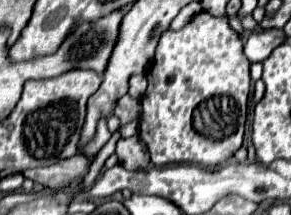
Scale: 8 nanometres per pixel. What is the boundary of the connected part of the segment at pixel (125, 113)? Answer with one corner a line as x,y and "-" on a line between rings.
125,94
123,98
119,98
119,102
117,102
117,106
115,106
115,116
119,116
121,124
131,122
133,118
139,118
139,114
141,114
141,104
139,104
139,100
135,100
135,98
129,96
129,94

